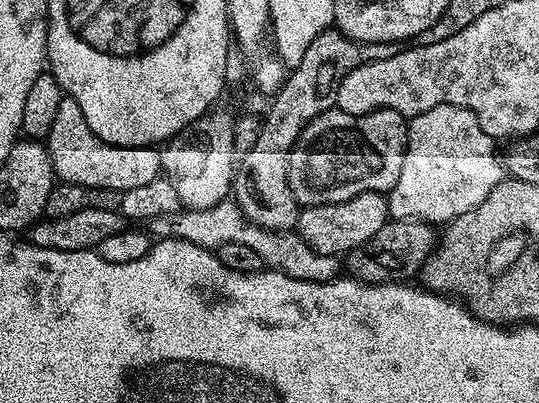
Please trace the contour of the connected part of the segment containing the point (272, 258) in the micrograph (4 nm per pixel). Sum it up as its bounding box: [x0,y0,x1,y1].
[147,198,343,284]

